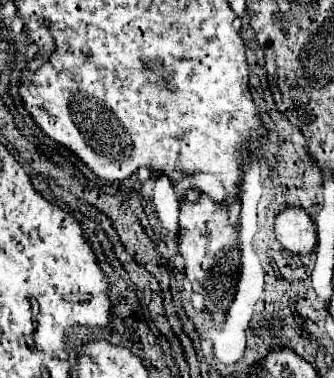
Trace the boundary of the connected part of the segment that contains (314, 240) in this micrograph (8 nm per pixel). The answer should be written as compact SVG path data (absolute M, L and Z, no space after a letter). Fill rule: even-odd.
M290 208L276 216L276 240L292 256L310 256L318 244L318 234L312 218L302 208Z

